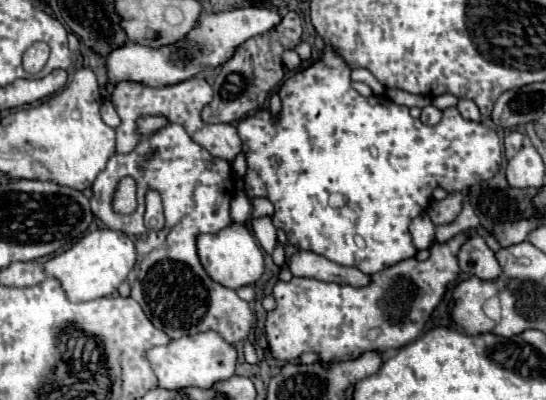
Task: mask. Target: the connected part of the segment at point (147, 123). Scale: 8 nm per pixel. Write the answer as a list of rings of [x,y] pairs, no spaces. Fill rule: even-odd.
[[[144,116],[138,120],[138,130],[140,134],[146,134],[146,132],[154,132],[154,128],[162,128],[162,124],[168,124],[166,118],[162,116]]]

